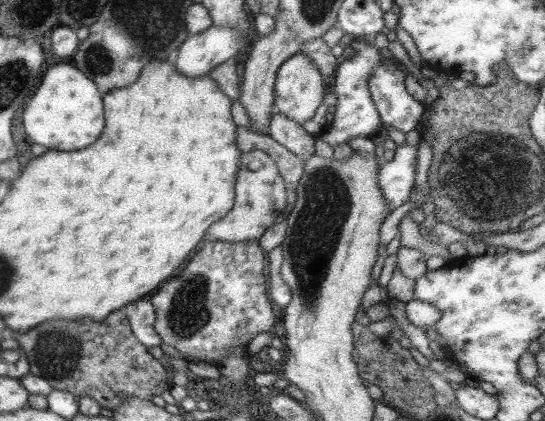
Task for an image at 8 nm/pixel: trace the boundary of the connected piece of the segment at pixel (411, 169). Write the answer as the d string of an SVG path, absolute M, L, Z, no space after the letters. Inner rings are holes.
M397 146L392 161L384 161L378 173L378 182L390 205L390 213L405 203L415 189L417 169L417 146Z

